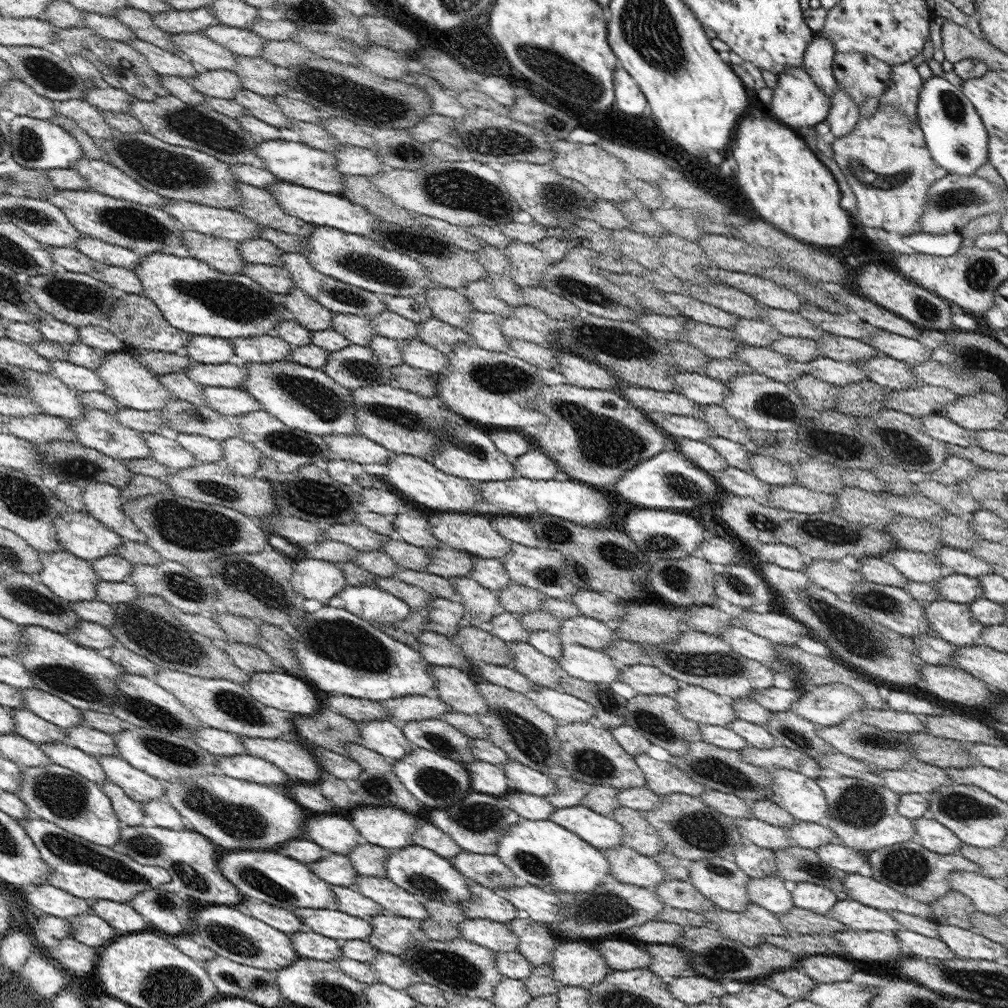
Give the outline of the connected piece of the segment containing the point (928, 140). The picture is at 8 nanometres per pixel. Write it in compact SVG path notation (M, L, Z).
M931 76L922 82L917 95L917 124L931 158L948 173L973 175L978 166L988 161L987 135L979 115L959 87L939 76Z

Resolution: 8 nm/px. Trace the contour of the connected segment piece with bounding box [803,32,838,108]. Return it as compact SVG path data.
M819 33L813 34L803 54L803 70L816 88L828 98L827 106L831 108L830 98L838 87L832 74L833 44L829 40L823 40Z

